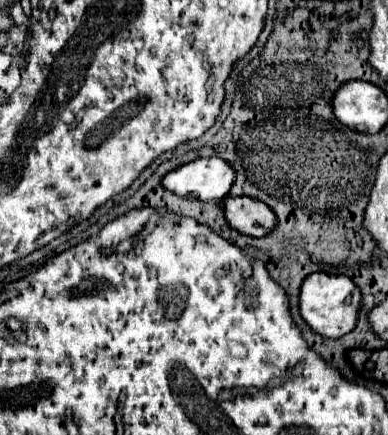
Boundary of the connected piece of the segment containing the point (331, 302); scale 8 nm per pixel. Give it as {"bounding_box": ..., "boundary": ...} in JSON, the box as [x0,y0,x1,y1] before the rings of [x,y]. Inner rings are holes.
{"bounding_box":[300,273,360,337],"boundary":[[[312,273],[304,279],[300,287],[300,315],[310,325],[310,329],[322,337],[342,337],[354,325],[358,317],[360,305],[360,289],[346,275],[328,275],[328,273]]]}

